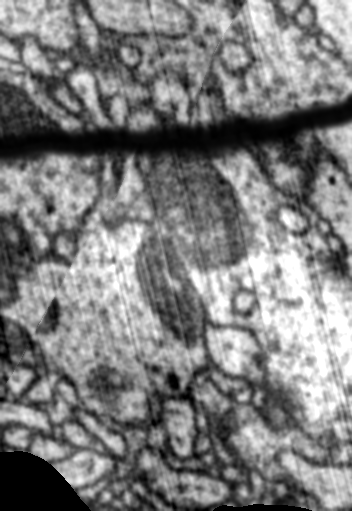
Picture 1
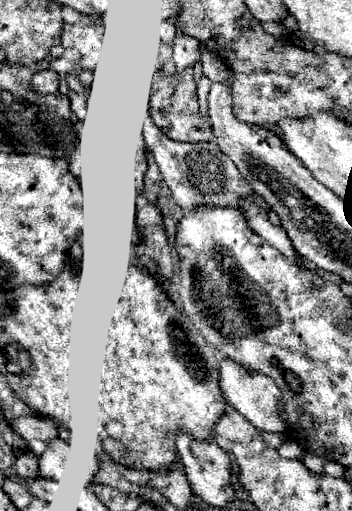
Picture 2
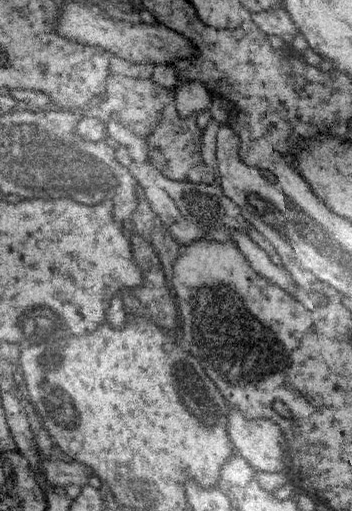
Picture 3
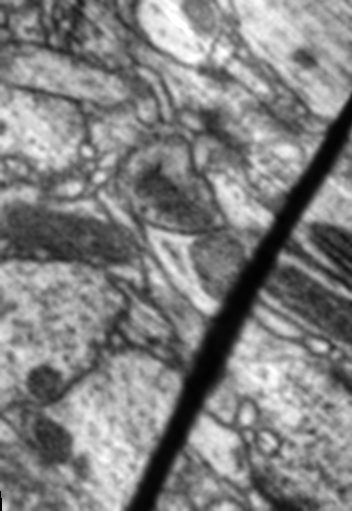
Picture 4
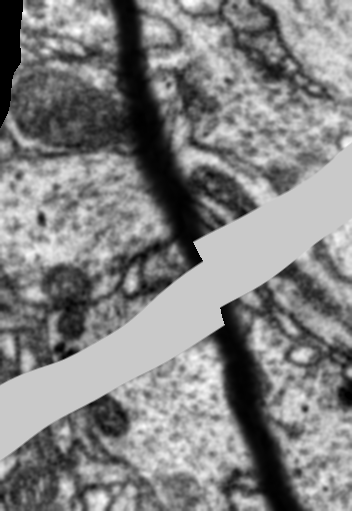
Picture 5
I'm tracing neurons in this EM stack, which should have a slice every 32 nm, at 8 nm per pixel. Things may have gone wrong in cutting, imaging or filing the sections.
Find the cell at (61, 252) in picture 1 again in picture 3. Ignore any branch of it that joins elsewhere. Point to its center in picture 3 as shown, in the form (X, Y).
(116, 316)

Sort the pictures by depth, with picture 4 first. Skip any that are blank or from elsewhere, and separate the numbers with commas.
4, 2, 3, 5, 1

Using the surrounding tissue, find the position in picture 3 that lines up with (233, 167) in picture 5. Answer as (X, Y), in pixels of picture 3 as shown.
(274, 190)

